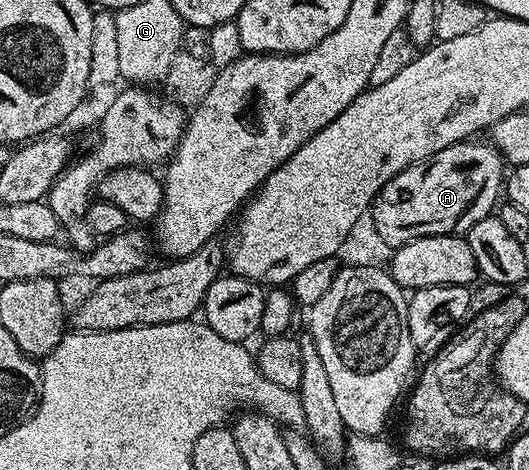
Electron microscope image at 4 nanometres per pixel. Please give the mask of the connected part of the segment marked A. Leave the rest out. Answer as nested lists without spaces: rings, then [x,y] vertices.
[[[464,141],[449,145],[433,153],[429,158],[409,165],[379,190],[379,195],[370,211],[378,232],[392,249],[421,237],[466,233],[474,223],[496,210],[501,199],[501,190],[505,185],[505,160],[490,142],[475,142],[479,141]]]

